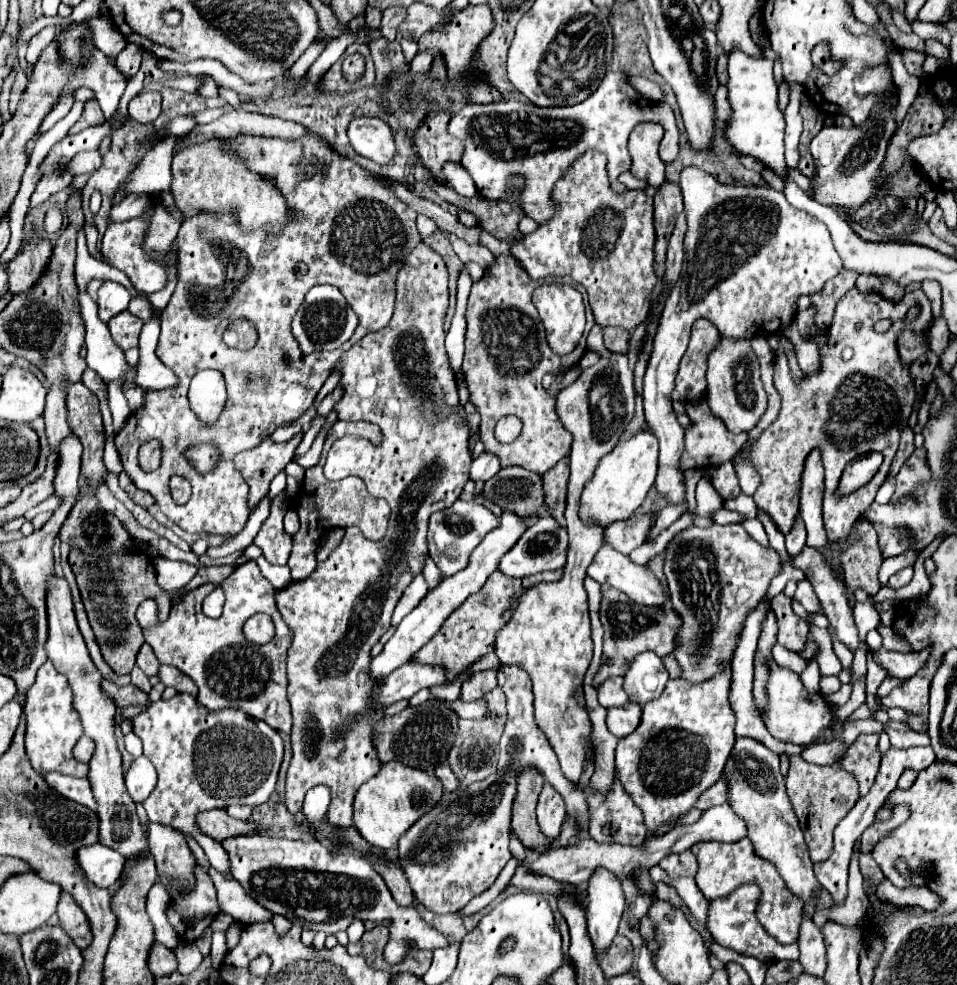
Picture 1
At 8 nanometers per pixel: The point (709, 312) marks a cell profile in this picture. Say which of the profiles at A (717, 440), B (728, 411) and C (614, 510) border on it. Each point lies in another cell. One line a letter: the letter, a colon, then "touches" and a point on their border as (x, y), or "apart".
A: touches (682, 451)
B: touches (735, 336)
C: touches (658, 455)

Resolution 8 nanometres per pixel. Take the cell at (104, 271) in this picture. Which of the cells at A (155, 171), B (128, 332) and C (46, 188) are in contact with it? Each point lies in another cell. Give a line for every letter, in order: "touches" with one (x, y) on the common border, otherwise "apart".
A: apart
B: apart
C: apart

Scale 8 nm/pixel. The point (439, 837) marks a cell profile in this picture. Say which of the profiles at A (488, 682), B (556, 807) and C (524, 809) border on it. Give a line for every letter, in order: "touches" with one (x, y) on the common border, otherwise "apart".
A: touches (496, 678)
B: touches (559, 795)
C: touches (515, 790)

